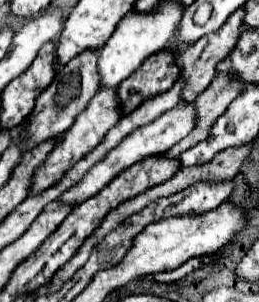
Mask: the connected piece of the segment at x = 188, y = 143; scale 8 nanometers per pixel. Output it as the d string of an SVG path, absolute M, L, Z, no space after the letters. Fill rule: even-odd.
M218 74L212 84L208 86L208 90L204 90L202 94L198 94L198 98L194 100L194 110L196 110L196 126L192 128L192 132L182 138L176 146L172 146L168 150L168 158L178 158L184 150L196 146L198 142L202 142L204 138L208 138L210 126L212 122L224 114L224 110L228 108L228 104L242 92L242 84L236 82L236 78L230 78L228 74Z

